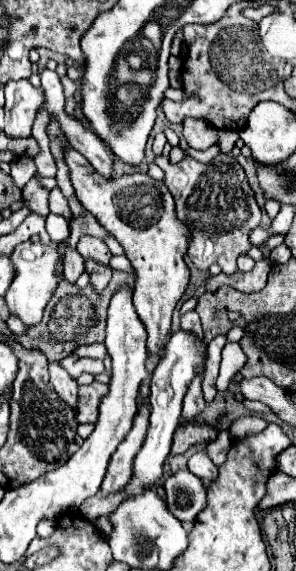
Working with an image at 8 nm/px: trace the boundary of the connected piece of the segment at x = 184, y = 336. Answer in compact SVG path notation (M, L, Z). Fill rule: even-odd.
M178 330L176 334L170 336L168 340L168 348L164 352L164 360L160 360L160 364L154 368L152 372L152 384L150 384L150 428L146 434L146 440L140 448L140 452L136 454L134 460L134 480L130 480L128 488L124 488L124 492L120 496L108 496L108 500L100 500L100 496L92 496L92 500L86 500L80 506L80 513L88 520L95 521L98 517L106 516L108 512L112 512L112 508L116 508L116 504L120 504L120 500L124 500L124 496L134 496L140 494L144 488L152 486L160 476L162 476L162 464L166 460L166 456L170 454L170 444L172 444L172 434L176 432L178 424L180 424L180 412L182 412L182 400L184 394L190 386L190 382L204 370L206 360L208 360L208 344L204 342L204 338L196 336L194 332L188 330Z

